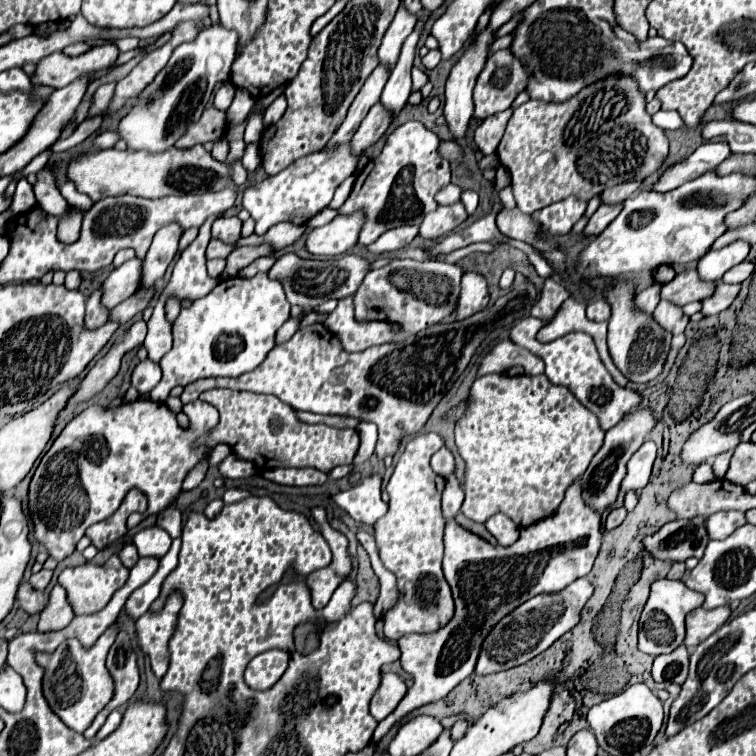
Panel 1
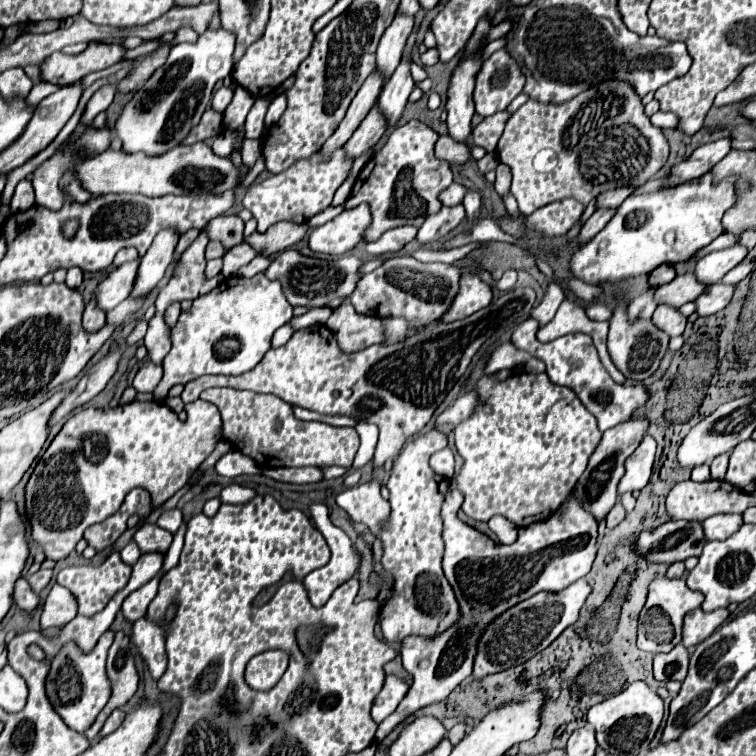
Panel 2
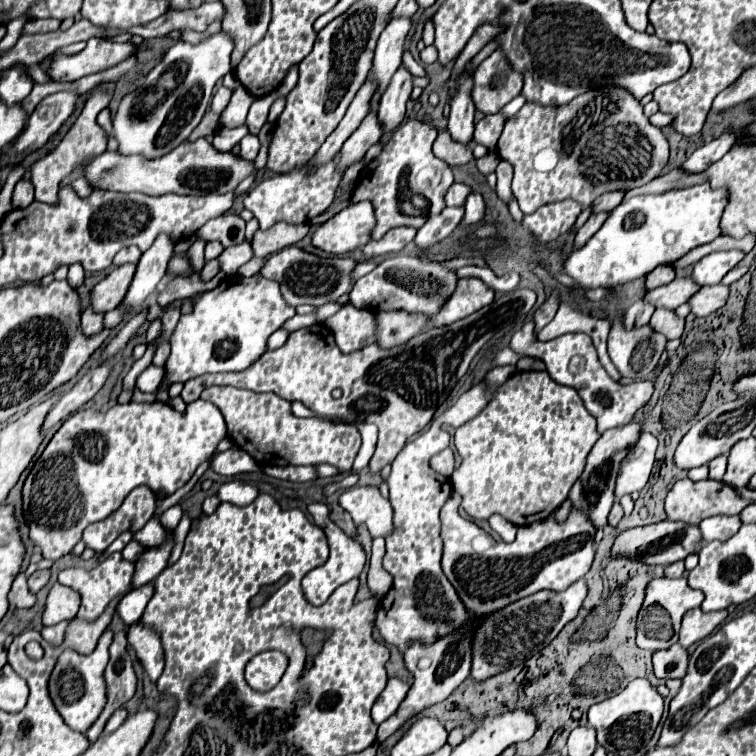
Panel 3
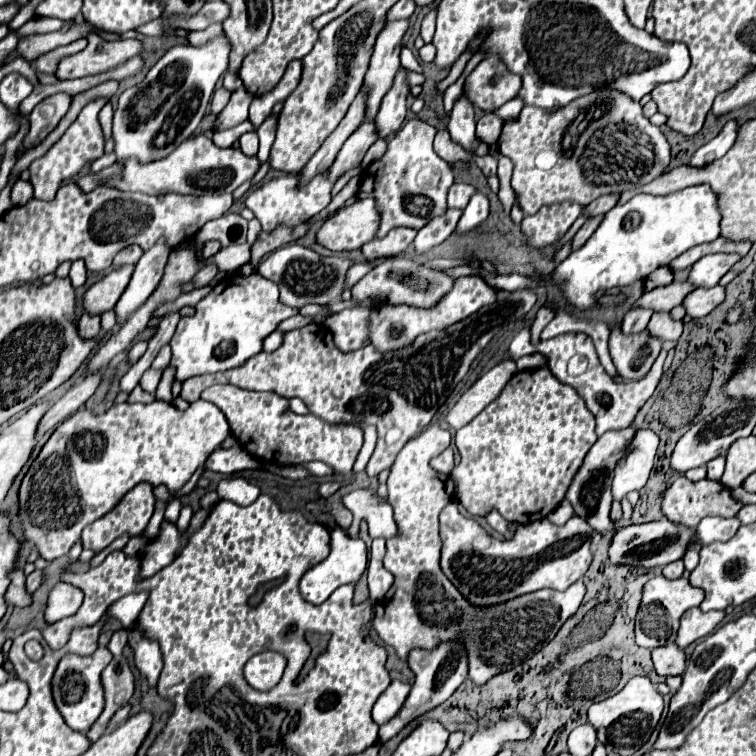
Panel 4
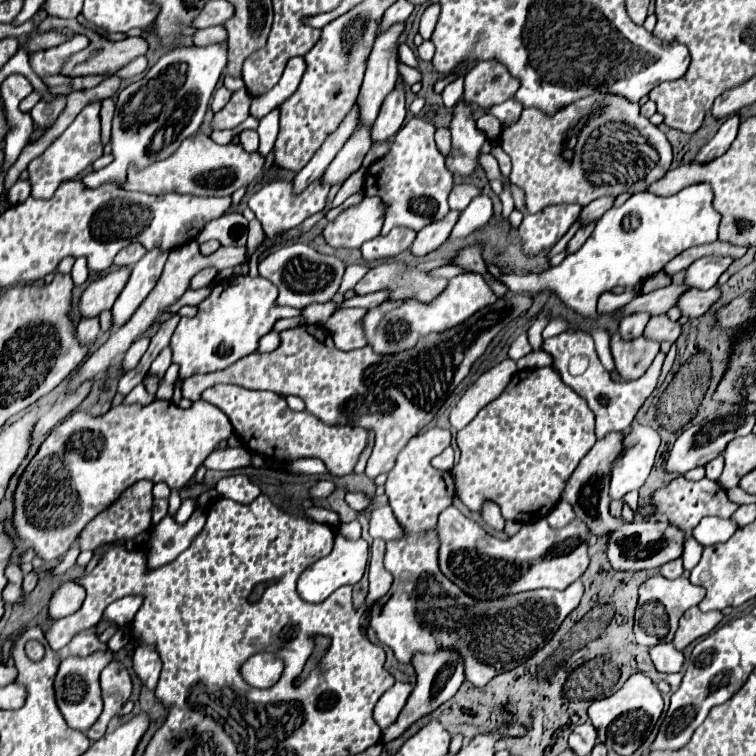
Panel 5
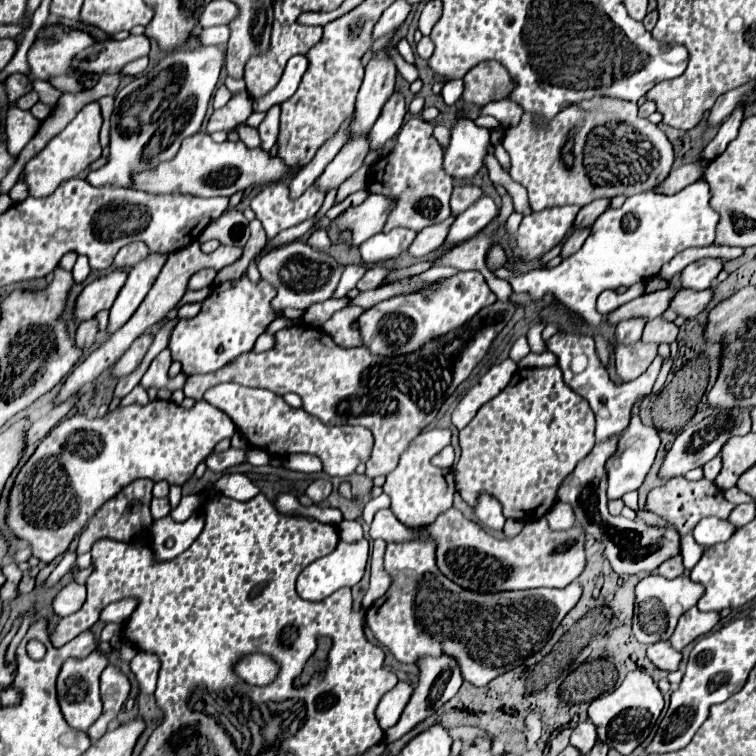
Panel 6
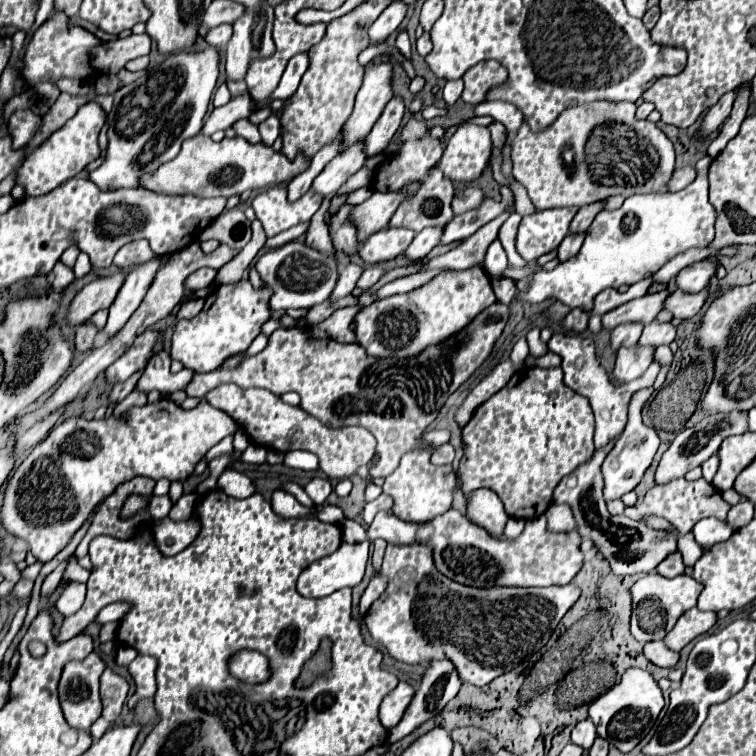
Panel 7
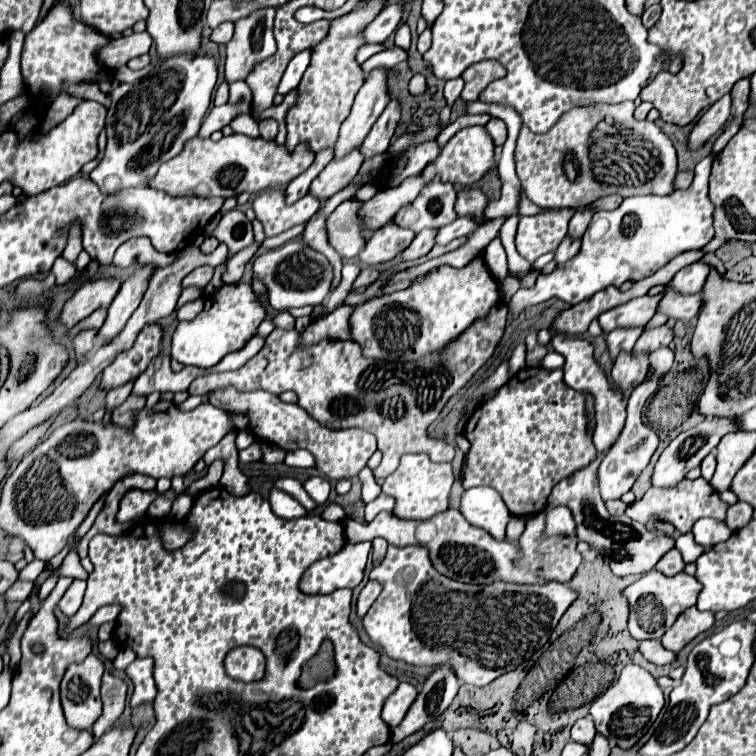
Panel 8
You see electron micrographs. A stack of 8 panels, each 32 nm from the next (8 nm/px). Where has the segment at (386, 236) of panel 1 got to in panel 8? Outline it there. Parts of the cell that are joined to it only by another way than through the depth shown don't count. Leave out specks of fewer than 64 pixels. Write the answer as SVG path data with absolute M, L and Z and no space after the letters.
M388 222L386 226L374 230L370 236L364 252L360 252L358 260L366 266L378 266L392 258L396 258L414 238L416 234L408 228L400 228L394 222Z

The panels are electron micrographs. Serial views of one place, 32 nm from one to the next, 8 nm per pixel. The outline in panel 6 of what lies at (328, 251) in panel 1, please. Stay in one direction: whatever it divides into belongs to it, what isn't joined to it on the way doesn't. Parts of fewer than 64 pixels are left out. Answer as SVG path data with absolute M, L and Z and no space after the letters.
M370 194L360 206L348 208L344 216L336 218L328 226L328 236L332 236L332 244L336 244L336 236L340 230L352 230L354 238L352 244L360 246L364 240L380 232L394 210L394 200L392 196L382 196L382 194Z

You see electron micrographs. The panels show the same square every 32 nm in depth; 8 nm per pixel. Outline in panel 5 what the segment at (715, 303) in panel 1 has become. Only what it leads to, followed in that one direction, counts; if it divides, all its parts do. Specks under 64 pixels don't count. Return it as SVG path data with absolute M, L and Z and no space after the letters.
M714 286L710 290L696 290L696 288L690 288L686 290L678 302L676 302L676 308L682 312L682 316L686 318L696 318L696 316L702 316L710 306L712 302L720 296L720 290Z

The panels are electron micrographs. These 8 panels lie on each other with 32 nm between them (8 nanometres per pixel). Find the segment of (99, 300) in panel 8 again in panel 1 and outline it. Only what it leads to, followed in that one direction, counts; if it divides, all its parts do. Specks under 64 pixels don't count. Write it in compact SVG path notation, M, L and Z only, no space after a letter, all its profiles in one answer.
M140 258L128 260L124 266L116 268L110 272L110 276L104 280L104 284L100 286L102 290L102 306L112 310L116 304L120 304L122 300L130 298L134 294L134 290L138 288L140 282Z

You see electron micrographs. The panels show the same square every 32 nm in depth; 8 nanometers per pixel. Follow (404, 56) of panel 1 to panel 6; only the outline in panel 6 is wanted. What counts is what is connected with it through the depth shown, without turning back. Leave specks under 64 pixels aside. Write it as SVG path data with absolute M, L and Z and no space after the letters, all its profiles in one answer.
M394 92L392 98L384 104L380 118L376 120L376 124L372 126L370 134L368 134L368 142L370 142L370 152L380 150L402 126L406 114L406 104L404 104L404 96Z

